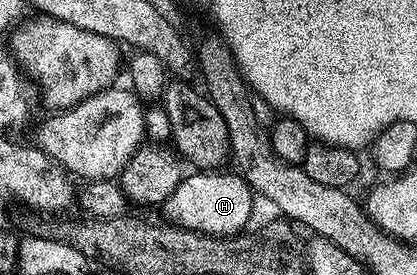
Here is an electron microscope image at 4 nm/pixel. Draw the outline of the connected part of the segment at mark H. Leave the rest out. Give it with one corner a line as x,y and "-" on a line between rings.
199,170
187,174
180,186
170,194
168,208
177,226
215,236
233,236
242,231
252,213
256,195
241,174
229,175
224,170

